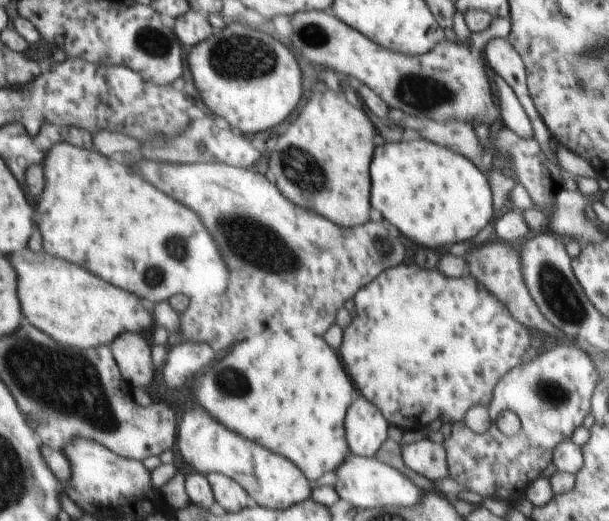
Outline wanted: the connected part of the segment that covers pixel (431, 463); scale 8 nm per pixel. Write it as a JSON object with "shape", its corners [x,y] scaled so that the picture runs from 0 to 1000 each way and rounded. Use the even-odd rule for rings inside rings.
{"shape":[[[696,843],[658,858],[662,887],[690,912],[716,927],[718,919],[739,916],[734,869],[727,852]]]}

